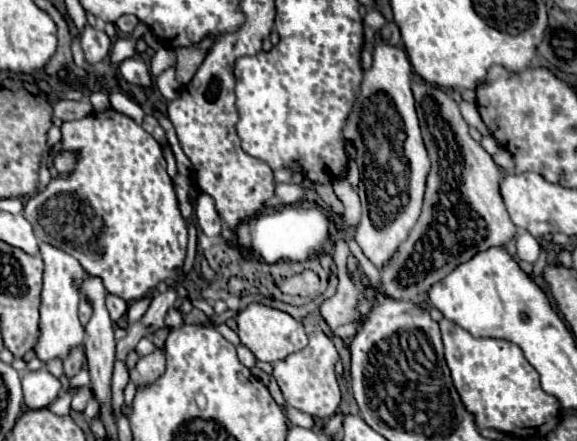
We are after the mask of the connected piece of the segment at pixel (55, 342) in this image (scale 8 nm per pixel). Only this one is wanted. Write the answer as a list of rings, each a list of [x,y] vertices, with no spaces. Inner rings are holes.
[[[40,242],[40,256],[44,260],[44,288],[42,288],[42,306],[40,306],[40,340],[34,346],[40,360],[50,360],[54,356],[66,358],[68,350],[82,344],[84,326],[78,320],[78,302],[80,302],[80,284],[84,280],[84,268],[70,254],[54,248],[52,244]]]

